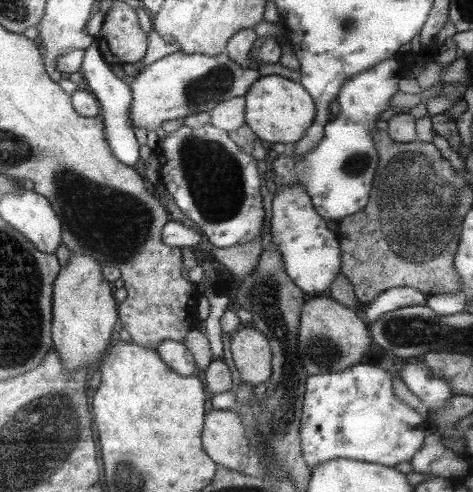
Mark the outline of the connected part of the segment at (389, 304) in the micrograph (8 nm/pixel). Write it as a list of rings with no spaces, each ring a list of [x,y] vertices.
[[[391,288],[384,291],[373,302],[366,304],[363,310],[368,322],[376,321],[386,312],[410,305],[424,305],[428,297],[424,297],[419,290],[414,288]]]

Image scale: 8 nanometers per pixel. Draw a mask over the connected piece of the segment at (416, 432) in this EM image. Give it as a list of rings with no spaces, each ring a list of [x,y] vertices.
[[[361,363],[338,373],[309,376],[300,431],[310,470],[338,457],[389,467],[412,460],[423,446],[428,424],[394,396],[388,373],[376,364]]]

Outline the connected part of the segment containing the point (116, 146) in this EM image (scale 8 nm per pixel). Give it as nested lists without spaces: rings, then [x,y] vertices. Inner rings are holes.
[[[98,40],[86,50],[86,60],[83,64],[82,71],[84,74],[84,85],[89,87],[100,100],[103,110],[102,117],[104,122],[106,122],[106,128],[108,128],[108,140],[110,140],[112,150],[116,152],[116,156],[127,167],[133,167],[140,160],[140,154],[138,152],[140,145],[136,141],[135,130],[132,129],[130,115],[128,115],[128,112],[131,110],[131,103],[133,102],[132,87],[112,70],[112,65],[104,58],[104,52],[102,52]]]

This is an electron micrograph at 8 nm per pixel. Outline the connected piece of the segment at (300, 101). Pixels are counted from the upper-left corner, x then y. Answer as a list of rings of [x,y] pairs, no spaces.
[[[271,74],[261,76],[260,82],[252,86],[252,94],[245,94],[245,114],[248,114],[248,126],[258,134],[258,138],[266,140],[261,144],[272,144],[282,142],[295,144],[302,140],[304,132],[312,126],[312,120],[316,116],[314,102],[310,94],[291,79],[284,78],[282,75]]]

